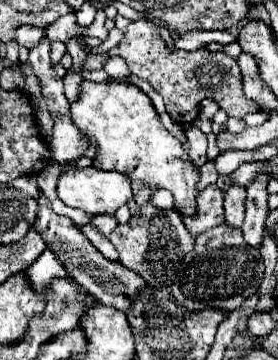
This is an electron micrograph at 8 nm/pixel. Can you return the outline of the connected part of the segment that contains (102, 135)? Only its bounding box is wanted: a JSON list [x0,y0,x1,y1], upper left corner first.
[71,82,201,218]

